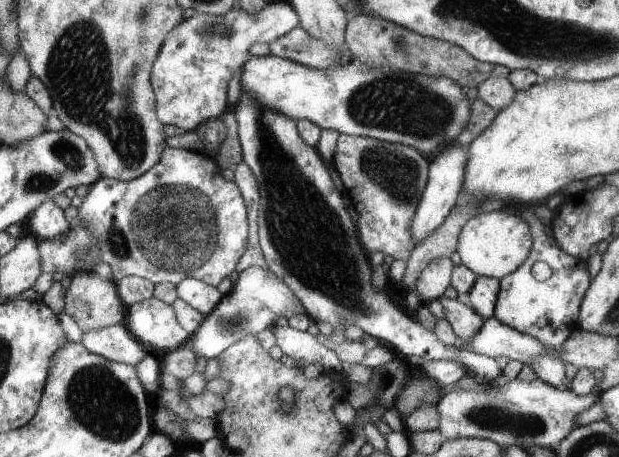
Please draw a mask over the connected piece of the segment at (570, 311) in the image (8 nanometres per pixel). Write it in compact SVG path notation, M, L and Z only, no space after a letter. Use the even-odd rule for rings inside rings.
M522 213L532 230L533 244L528 259L509 276L503 277L498 292L496 318L508 327L517 329L542 340L548 347L560 348L574 330L580 330L579 309L592 279L587 269L587 260L566 253L557 240L544 232L540 219L533 213ZM542 261L552 269L548 279L538 279L534 265Z

